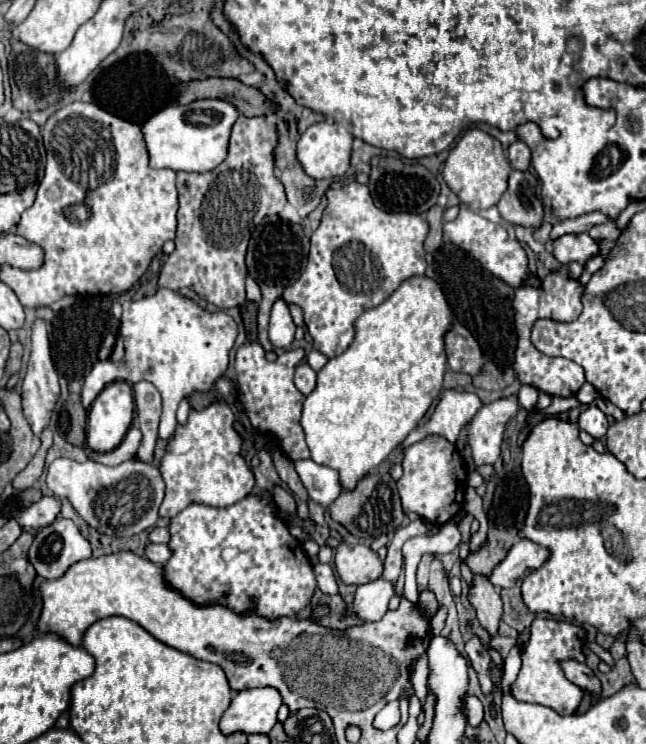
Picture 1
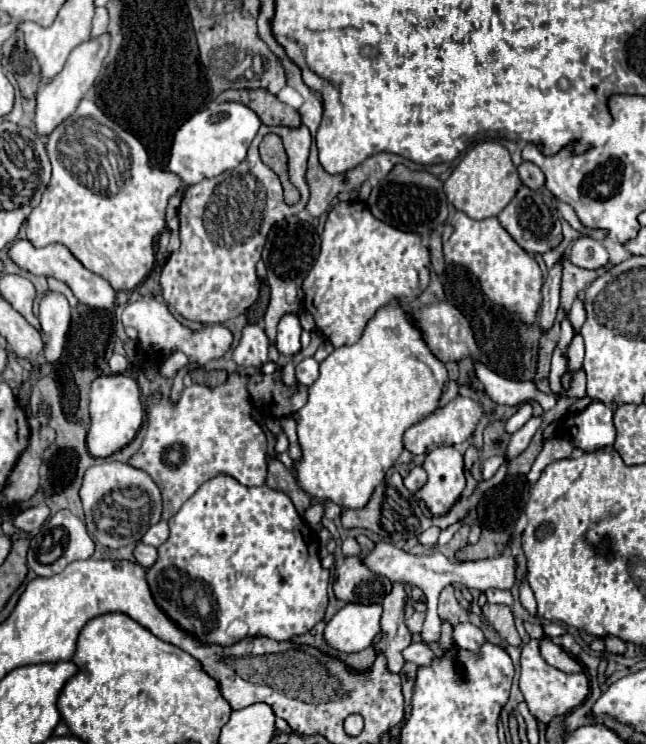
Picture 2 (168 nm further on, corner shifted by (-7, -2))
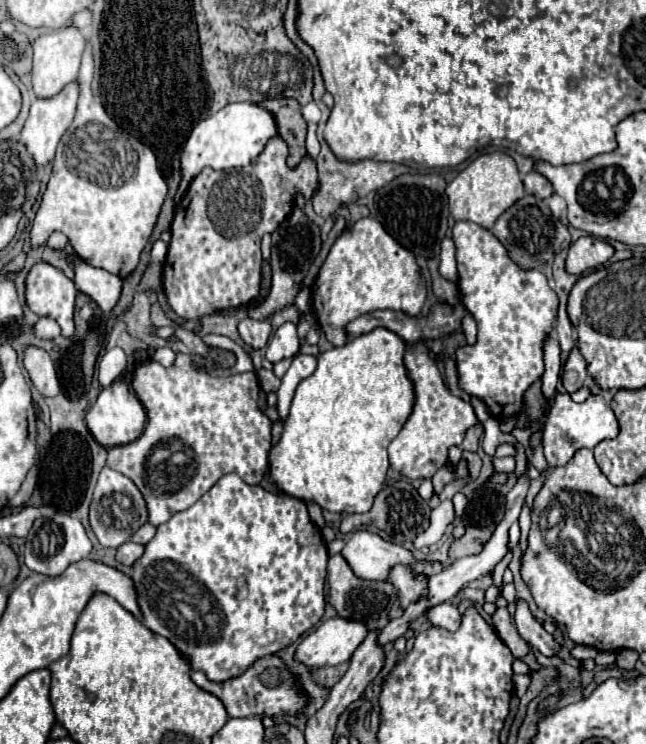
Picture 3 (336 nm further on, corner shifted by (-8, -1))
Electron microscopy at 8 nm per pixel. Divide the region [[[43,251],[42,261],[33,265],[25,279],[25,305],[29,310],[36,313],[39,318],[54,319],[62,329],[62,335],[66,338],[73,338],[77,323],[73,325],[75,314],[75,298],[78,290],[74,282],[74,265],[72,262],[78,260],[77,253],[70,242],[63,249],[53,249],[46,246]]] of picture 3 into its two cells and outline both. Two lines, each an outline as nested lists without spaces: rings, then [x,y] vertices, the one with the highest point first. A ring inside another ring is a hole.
[[[68,242],[67,246],[63,249],[53,249],[46,246],[44,250],[45,251],[42,252],[42,261],[54,265],[58,269],[62,269],[69,279],[74,279],[74,265],[72,262],[79,258],[75,250],[72,249],[70,242]]]
[[[41,261],[37,265],[33,265],[27,273],[25,279],[25,305],[29,310],[36,313],[39,318],[54,319],[62,329],[62,335],[66,338],[73,338],[76,330],[77,323],[73,325],[73,317],[76,319],[75,314],[75,298],[78,290],[75,285],[74,279],[69,279],[62,269],[58,269],[54,265]]]

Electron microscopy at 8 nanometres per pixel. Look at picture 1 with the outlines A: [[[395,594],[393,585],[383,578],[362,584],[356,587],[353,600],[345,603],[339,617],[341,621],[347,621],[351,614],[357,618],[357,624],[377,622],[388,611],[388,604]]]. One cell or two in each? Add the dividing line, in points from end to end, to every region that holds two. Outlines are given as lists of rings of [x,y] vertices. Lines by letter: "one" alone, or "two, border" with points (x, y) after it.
A: one

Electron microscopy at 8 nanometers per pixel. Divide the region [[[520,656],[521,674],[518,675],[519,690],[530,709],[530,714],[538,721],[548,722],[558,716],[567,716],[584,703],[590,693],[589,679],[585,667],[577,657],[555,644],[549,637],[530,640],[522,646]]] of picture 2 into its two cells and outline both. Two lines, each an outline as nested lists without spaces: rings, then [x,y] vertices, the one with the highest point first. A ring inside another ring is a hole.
[[[543,637],[540,643],[540,654],[547,664],[558,668],[565,674],[578,674],[585,672],[585,667],[577,657],[569,655],[569,652],[555,644],[549,637]]]
[[[530,640],[522,646],[520,656],[521,674],[518,675],[519,690],[521,691],[530,709],[530,714],[538,721],[548,722],[558,716],[567,716],[584,703],[590,693],[589,679],[585,672],[578,674],[565,674],[558,668],[550,666],[540,654],[541,640]]]

